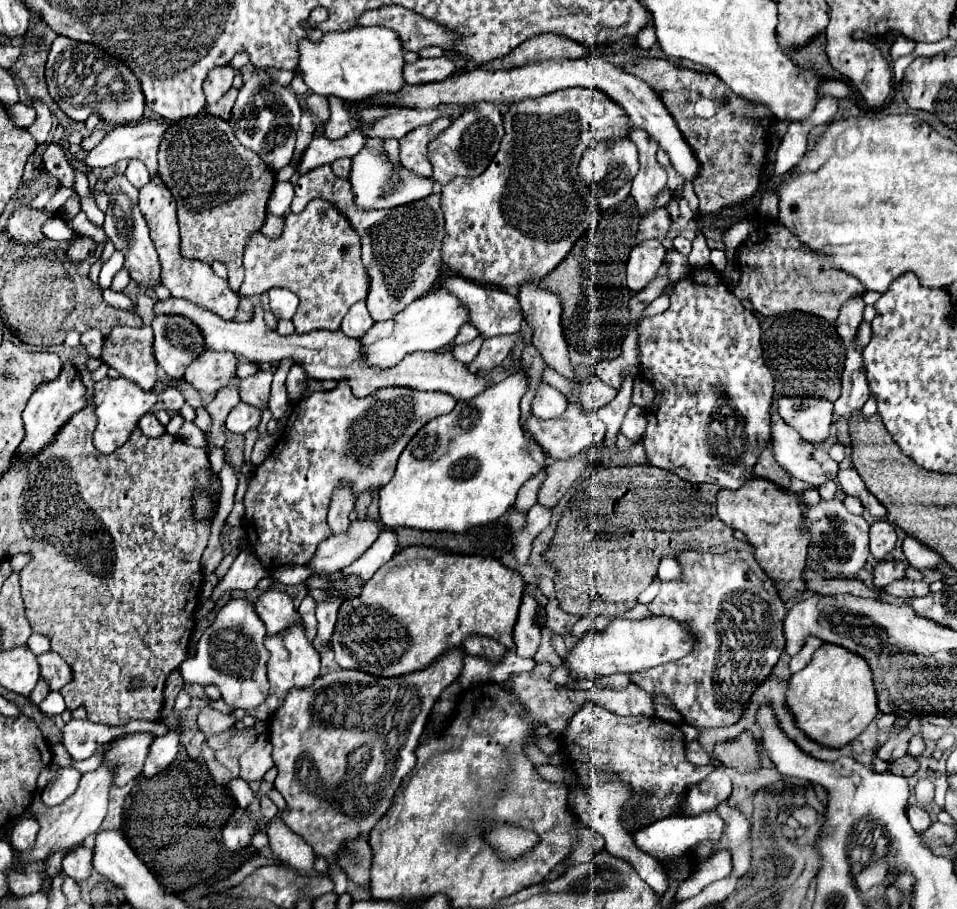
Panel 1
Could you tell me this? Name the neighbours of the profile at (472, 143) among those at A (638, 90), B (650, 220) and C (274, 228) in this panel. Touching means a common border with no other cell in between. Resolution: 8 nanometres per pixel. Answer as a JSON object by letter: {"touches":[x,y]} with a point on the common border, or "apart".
{"A":{"touches":[490,102]},"B":"apart","C":"apart"}

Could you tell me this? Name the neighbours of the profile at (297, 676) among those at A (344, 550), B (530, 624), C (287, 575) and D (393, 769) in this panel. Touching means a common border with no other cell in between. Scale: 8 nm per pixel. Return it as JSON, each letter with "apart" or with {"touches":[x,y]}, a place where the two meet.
{"A":"apart","B":"apart","C":"apart","D":{"touches":[288,693]}}

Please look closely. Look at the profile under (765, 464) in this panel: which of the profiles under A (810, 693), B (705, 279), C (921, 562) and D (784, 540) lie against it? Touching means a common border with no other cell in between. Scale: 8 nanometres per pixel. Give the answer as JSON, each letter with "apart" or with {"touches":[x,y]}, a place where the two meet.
{"A":"apart","B":{"touches":[757,459]},"C":"apart","D":{"touches":[771,481]}}

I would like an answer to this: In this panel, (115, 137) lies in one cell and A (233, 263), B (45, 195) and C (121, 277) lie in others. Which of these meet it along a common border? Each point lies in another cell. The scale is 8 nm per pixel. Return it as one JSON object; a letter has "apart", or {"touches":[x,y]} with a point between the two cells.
{"A":{"touches":[160,144]},"B":"apart","C":"apart"}

